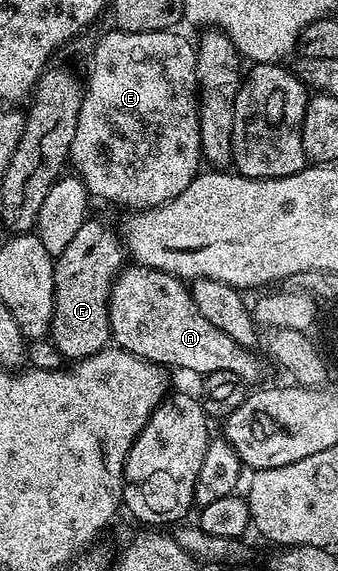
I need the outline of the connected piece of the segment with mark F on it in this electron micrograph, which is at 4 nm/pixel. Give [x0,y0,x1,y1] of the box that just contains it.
[49,217,125,361]

